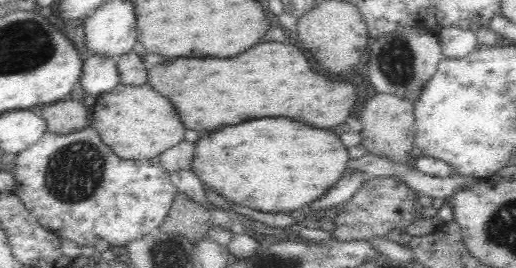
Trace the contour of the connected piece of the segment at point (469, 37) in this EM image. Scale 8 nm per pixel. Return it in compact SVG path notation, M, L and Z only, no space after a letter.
M447 26L440 29L438 38L441 44L441 53L445 58L460 58L472 52L477 43L476 33L473 30L459 26Z

